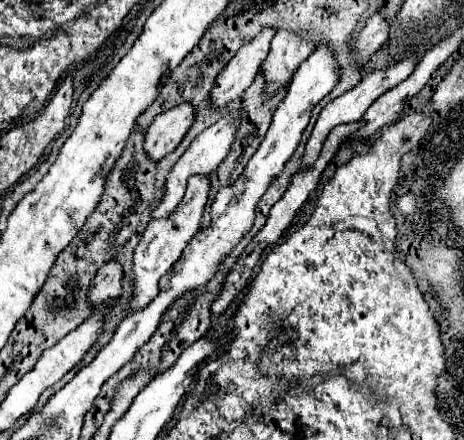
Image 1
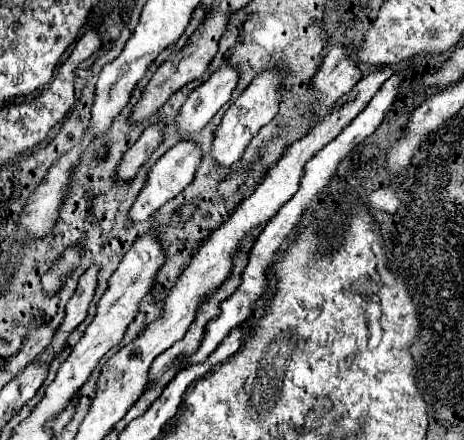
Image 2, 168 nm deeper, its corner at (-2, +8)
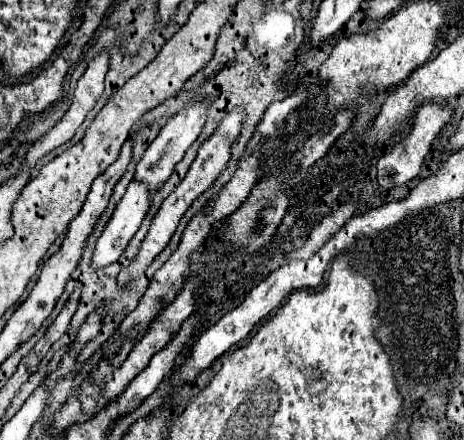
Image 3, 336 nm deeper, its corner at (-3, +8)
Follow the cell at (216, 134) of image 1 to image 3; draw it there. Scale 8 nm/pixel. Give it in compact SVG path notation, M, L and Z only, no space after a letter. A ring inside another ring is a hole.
M134 182L128 186L122 200L116 204L112 218L96 240L96 248L90 260L92 268L104 268L120 258L130 238L140 228L140 222L148 212L150 198L152 194L148 192L148 188L144 188L144 184Z

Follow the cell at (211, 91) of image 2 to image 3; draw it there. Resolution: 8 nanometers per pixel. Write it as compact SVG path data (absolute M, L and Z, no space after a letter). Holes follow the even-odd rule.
M196 100L196 102L188 104L188 106L184 106L176 116L172 116L168 120L168 124L160 130L158 138L148 146L142 160L138 162L136 172L134 172L136 182L144 182L148 186L148 190L158 190L172 176L174 166L184 158L184 152L190 148L190 144L200 136L206 114L208 114L208 106L210 106L208 102Z

